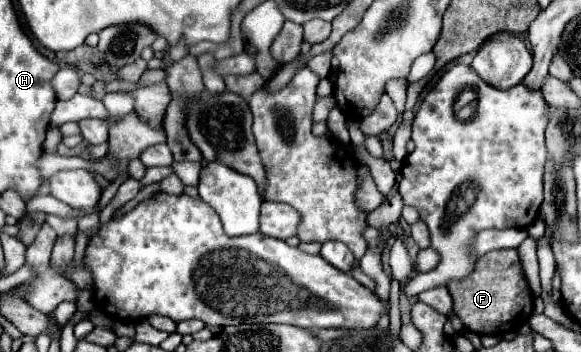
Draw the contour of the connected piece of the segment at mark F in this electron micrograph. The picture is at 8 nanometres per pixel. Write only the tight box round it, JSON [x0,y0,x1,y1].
[449,250,533,334]

